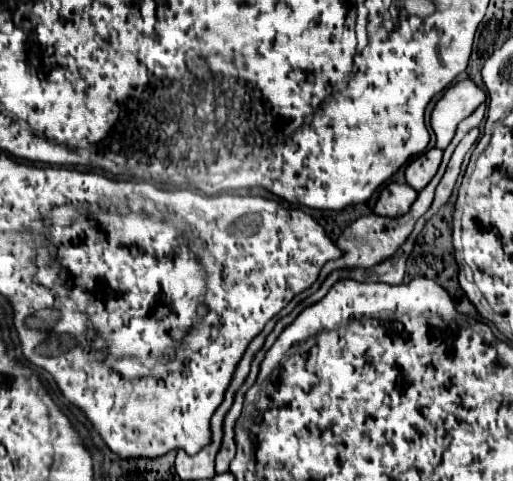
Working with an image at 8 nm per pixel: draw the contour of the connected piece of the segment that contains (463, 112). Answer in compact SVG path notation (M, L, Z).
M469 79L459 81L445 91L445 95L437 101L431 113L431 127L437 135L439 149L445 149L451 143L457 125L465 117L469 117L483 101L485 101L483 89L479 89Z

